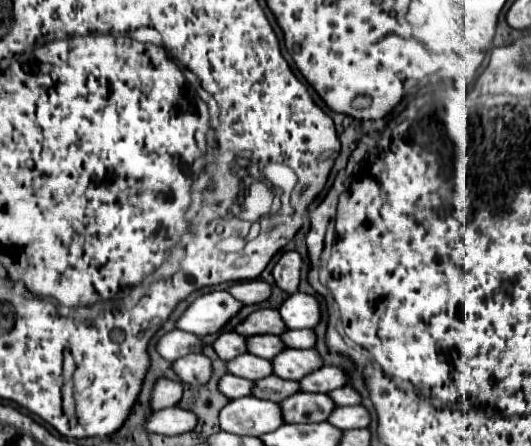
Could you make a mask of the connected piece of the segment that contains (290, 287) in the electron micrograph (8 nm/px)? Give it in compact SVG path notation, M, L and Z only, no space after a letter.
M285 252L273 268L275 284L289 294L297 292L297 286L301 282L301 264L303 260L299 252Z

